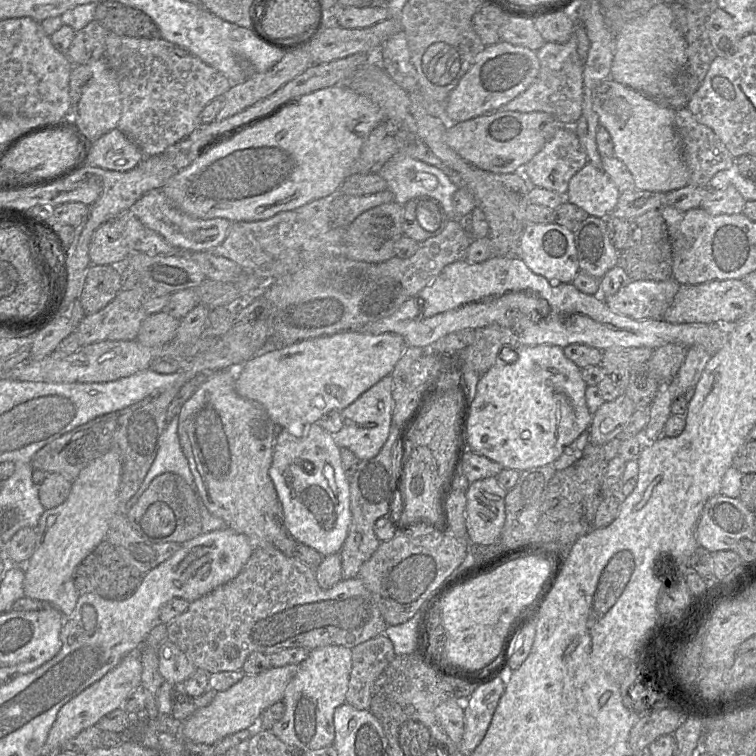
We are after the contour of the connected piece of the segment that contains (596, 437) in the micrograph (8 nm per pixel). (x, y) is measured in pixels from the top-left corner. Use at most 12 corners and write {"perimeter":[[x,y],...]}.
{"perimeter":[[626,394],[592,415],[589,442],[604,445],[624,429],[635,410]]}

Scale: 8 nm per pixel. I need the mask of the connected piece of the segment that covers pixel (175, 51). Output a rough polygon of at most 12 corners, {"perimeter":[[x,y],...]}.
{"perimeter":[[109,33],[117,128],[145,156],[232,87],[161,37]]}

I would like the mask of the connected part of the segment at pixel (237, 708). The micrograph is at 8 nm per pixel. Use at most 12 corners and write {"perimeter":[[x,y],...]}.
{"perimeter":[[297,664],[246,674],[182,722],[214,745],[255,728],[282,701]]}

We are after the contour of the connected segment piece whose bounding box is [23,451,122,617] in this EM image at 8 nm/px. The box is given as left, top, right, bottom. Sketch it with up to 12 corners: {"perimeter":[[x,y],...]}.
{"perimeter":[[120,456],[94,459],[45,510],[24,595],[69,617],[77,565],[119,512]]}

